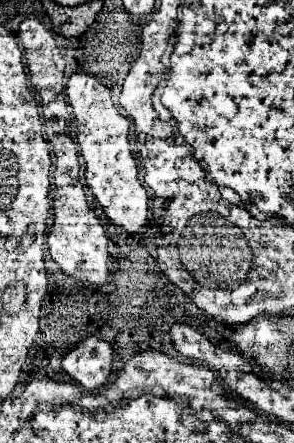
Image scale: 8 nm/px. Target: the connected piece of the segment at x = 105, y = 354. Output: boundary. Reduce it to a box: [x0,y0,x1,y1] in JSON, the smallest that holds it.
[62,338,114,390]

